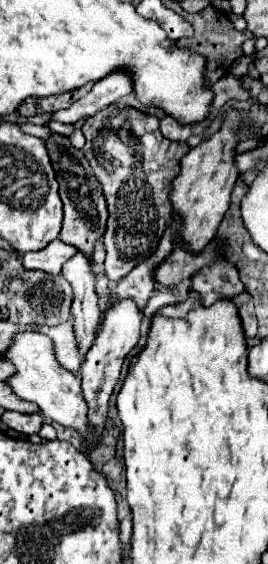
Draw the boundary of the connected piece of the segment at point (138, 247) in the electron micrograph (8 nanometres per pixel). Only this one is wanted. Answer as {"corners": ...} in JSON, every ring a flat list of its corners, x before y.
{"corners":[[116,104,106,106,84,122,82,132,86,136,82,152,88,158,108,202,104,268,106,276,112,282,118,282,140,264,140,260,146,260,156,252,162,232,172,216,172,180,178,176,180,158,190,150,190,146,186,142,164,138,160,132,160,118,132,106,124,106,122,110]]}

